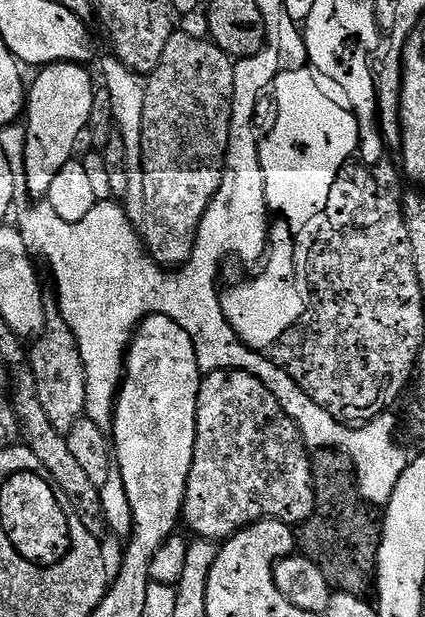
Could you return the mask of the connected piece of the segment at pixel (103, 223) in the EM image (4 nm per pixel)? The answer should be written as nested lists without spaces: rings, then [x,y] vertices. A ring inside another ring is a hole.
[[[260,53],[256,56],[246,57],[239,59],[234,66],[233,70],[233,114],[232,124],[229,128],[229,144],[228,152],[225,158],[225,170],[224,176],[221,178],[221,186],[217,189],[216,196],[213,197],[212,204],[208,206],[208,212],[204,214],[204,218],[200,222],[200,228],[197,230],[196,244],[194,245],[194,251],[188,261],[182,263],[177,268],[163,268],[150,257],[149,252],[146,251],[146,244],[142,240],[142,235],[136,229],[136,223],[130,219],[126,214],[125,205],[119,204],[117,201],[111,200],[108,202],[97,202],[92,208],[92,212],[88,216],[84,216],[84,220],[79,222],[69,222],[68,220],[60,220],[60,216],[56,216],[56,212],[52,212],[50,203],[45,200],[35,201],[34,206],[26,206],[22,210],[22,215],[16,219],[16,225],[18,231],[24,236],[24,244],[29,248],[31,255],[39,256],[42,254],[44,261],[50,265],[50,274],[54,277],[54,290],[58,293],[58,299],[56,299],[56,305],[60,313],[62,313],[63,320],[68,324],[68,328],[72,330],[76,336],[76,344],[80,348],[80,356],[84,360],[84,376],[86,377],[86,412],[85,417],[91,418],[101,430],[109,431],[114,425],[114,403],[118,396],[118,388],[122,385],[122,379],[124,377],[124,363],[126,361],[126,352],[130,348],[130,340],[134,337],[134,331],[138,329],[138,325],[145,320],[150,314],[163,314],[168,316],[172,320],[176,320],[176,324],[180,324],[180,328],[184,328],[184,332],[188,332],[188,336],[192,336],[192,344],[196,348],[196,356],[198,357],[198,363],[203,372],[212,370],[247,370],[249,374],[257,376],[261,382],[276,396],[276,400],[280,404],[280,408],[284,408],[284,412],[289,418],[296,424],[296,428],[300,428],[302,433],[302,439],[306,441],[307,447],[313,448],[314,450],[323,450],[324,448],[332,447],[333,450],[342,450],[348,455],[349,458],[354,459],[356,467],[356,477],[358,480],[358,488],[362,496],[363,502],[369,504],[374,508],[385,507],[386,503],[390,501],[392,492],[396,488],[396,484],[400,480],[400,476],[408,465],[408,457],[401,450],[400,447],[394,443],[394,418],[393,413],[383,412],[378,418],[375,418],[373,422],[368,422],[362,425],[347,424],[339,422],[337,418],[333,418],[328,411],[324,408],[320,408],[320,404],[316,404],[316,400],[312,400],[312,396],[308,396],[308,392],[304,392],[304,388],[300,388],[300,384],[296,384],[296,380],[292,380],[292,376],[288,376],[288,372],[282,367],[278,366],[271,360],[265,353],[254,350],[250,346],[246,346],[245,343],[238,338],[238,334],[227,322],[224,312],[221,308],[221,295],[220,287],[218,288],[218,274],[219,268],[222,262],[234,258],[242,264],[254,264],[258,260],[259,262],[265,257],[269,245],[269,231],[266,228],[265,223],[265,207],[264,207],[264,175],[258,174],[258,169],[262,166],[262,161],[259,160],[256,154],[256,145],[254,143],[254,135],[251,134],[250,129],[250,115],[253,114],[254,107],[254,95],[258,93],[258,89],[261,89],[262,85],[270,81],[271,74],[274,74],[274,62],[270,62],[270,58],[262,58]]]

